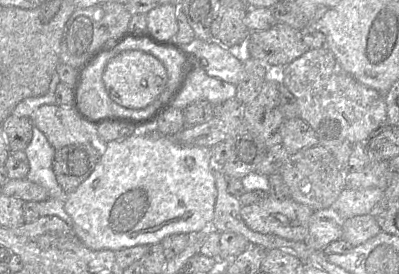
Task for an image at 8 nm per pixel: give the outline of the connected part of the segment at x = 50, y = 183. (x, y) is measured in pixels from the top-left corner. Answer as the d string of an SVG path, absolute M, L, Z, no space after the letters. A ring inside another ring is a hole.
M33 125L33 136L24 150L29 160L29 172L26 179L44 187L49 198L64 199L65 193L58 184L53 172L55 149L50 145L44 133Z

